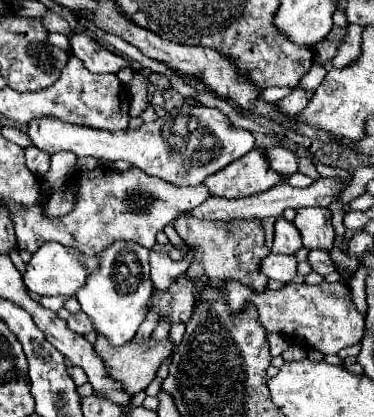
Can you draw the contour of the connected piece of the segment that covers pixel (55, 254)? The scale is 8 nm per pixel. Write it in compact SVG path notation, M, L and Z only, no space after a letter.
M47 242L37 252L31 254L31 260L25 264L23 284L27 290L39 294L39 296L75 296L75 292L85 284L91 270L97 266L95 256L85 256L79 250L71 250L59 242Z

